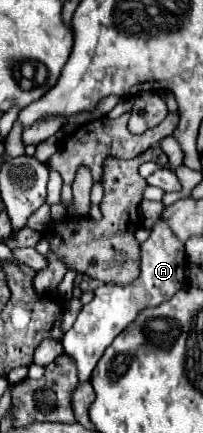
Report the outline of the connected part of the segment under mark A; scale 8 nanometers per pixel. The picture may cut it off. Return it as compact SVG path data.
M158 220L154 224L150 238L142 244L142 268L140 270L142 270L140 276L126 286L115 283L98 286L94 290L94 300L82 308L74 326L64 334L62 346L64 346L64 352L76 360L80 382L90 380L90 374L96 362L100 360L100 356L104 354L104 350L130 322L134 322L134 318L144 308L160 306L162 302L170 300L180 288L186 286L184 242L178 242L176 234L170 230L170 226L166 226L164 220Z

